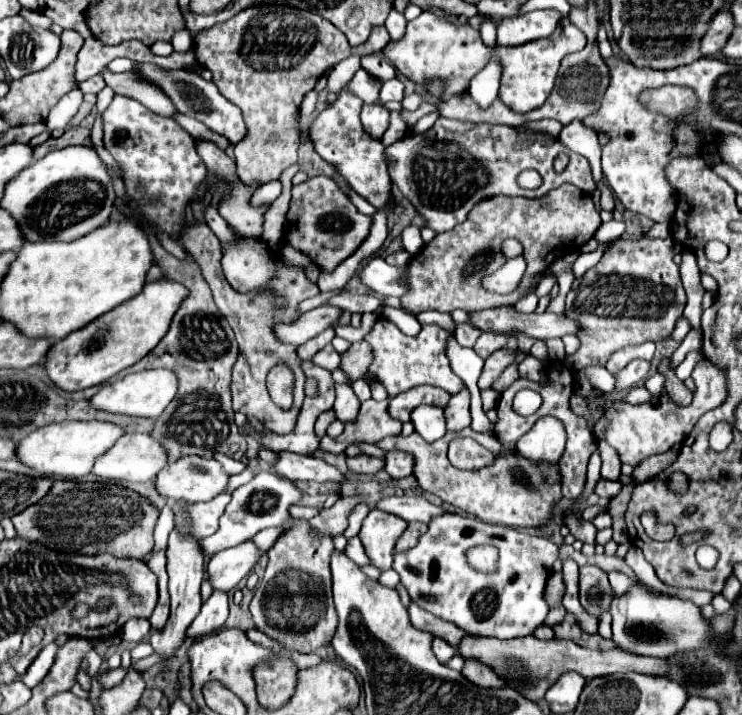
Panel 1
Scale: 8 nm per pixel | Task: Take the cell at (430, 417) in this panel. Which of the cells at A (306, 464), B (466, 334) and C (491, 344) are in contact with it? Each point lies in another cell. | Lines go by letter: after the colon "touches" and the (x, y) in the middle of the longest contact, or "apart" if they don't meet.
A: apart
B: apart
C: apart

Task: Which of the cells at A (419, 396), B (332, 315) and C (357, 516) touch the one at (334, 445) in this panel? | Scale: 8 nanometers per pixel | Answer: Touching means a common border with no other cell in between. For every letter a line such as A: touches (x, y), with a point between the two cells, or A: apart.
A: touches (390, 414)
B: apart
C: apart

